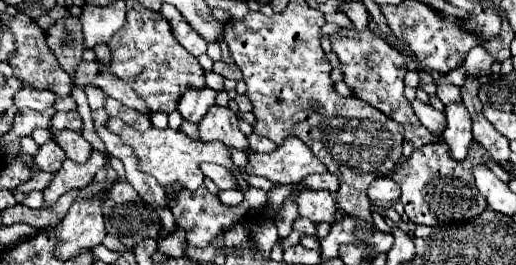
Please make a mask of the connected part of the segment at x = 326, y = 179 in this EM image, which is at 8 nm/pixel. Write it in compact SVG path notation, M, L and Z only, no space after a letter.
M322 173L322 175L308 175L302 185L306 185L308 189L326 189L330 193L338 191L338 177L334 177L334 173Z

